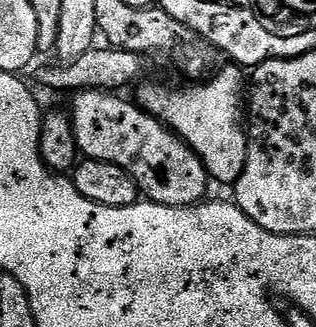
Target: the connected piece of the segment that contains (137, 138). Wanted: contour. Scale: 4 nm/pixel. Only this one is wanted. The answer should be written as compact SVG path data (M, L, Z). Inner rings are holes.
M109 90L96 92L79 92L72 97L71 119L77 151L86 160L102 160L111 162L111 166L119 166L119 170L127 170L137 184L138 193L146 201L163 206L176 208L191 208L194 204L206 199L205 191L211 185L211 177L205 170L205 165L189 148L188 144L175 132L170 132L160 120L150 116L144 108L138 106L132 99L124 100L124 95L114 94Z

